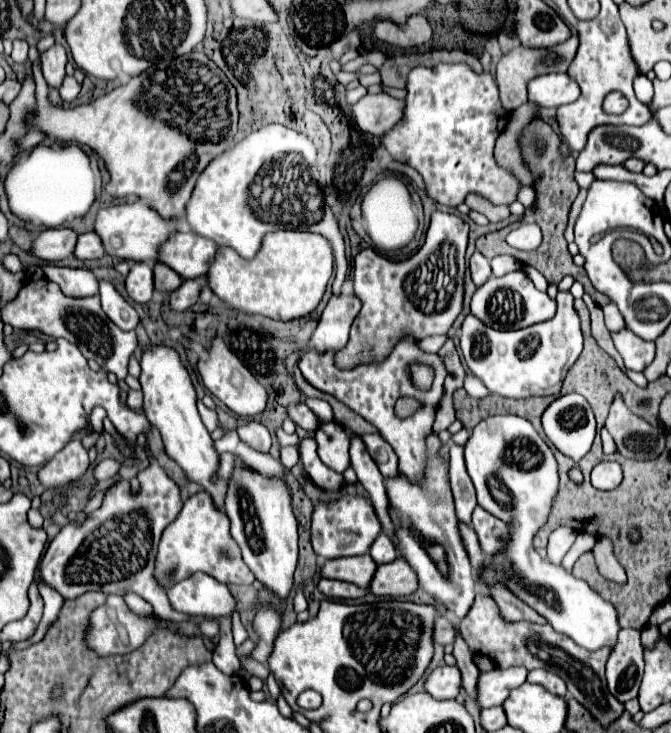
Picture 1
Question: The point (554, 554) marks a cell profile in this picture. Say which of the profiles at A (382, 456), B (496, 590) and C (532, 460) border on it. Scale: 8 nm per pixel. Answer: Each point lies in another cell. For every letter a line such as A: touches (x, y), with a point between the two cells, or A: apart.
A: apart
B: apart
C: touches (550, 561)

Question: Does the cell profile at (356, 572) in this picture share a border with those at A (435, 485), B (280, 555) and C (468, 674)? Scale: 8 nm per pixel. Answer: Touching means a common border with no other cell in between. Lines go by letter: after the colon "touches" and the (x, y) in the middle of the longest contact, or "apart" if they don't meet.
A: apart
B: apart
C: apart

